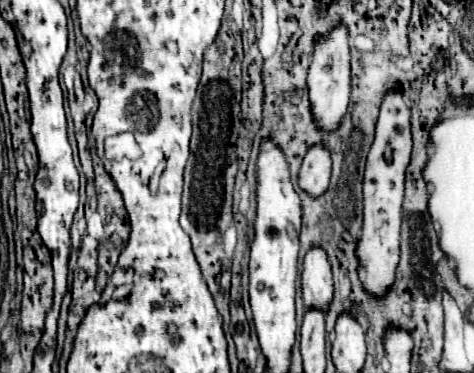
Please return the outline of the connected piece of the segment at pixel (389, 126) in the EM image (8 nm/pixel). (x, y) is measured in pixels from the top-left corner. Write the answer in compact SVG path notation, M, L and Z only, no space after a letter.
M386 94L382 100L376 138L370 148L364 172L364 226L356 244L358 276L364 292L370 296L386 296L396 280L400 260L400 222L404 198L404 172L410 162L412 134L410 134L410 100L402 94Z

